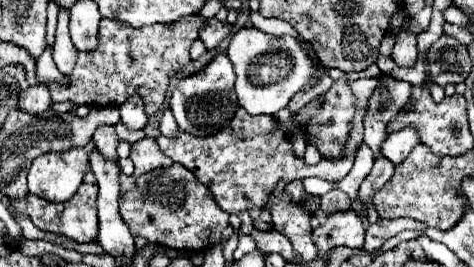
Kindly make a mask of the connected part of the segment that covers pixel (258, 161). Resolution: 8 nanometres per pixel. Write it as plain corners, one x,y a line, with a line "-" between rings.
237,109
235,117
231,119
231,123
221,129
219,133
211,135
211,137
191,137
189,133
179,131
177,137
157,137
157,145
159,149
169,155
175,163
181,163
183,167
187,167
203,185
209,187
215,203
227,211
227,213
239,213
239,211
249,211
249,209
263,209
265,199
269,195
271,189
275,189
275,185
279,181
295,181
295,179
305,179
305,177
319,177
319,179
327,179
327,181
341,181
339,171
333,171
329,165
331,161
319,161
317,165
307,165
303,159
295,157
291,153
291,141
289,137
277,129
271,133
271,129
275,127
273,117
269,115
249,115
245,109

